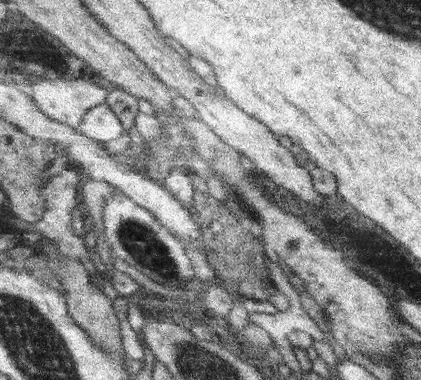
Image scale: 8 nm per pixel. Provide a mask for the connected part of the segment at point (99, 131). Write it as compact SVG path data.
M106 102L89 111L79 131L104 143L119 139L121 135L126 133L126 128L123 119Z

